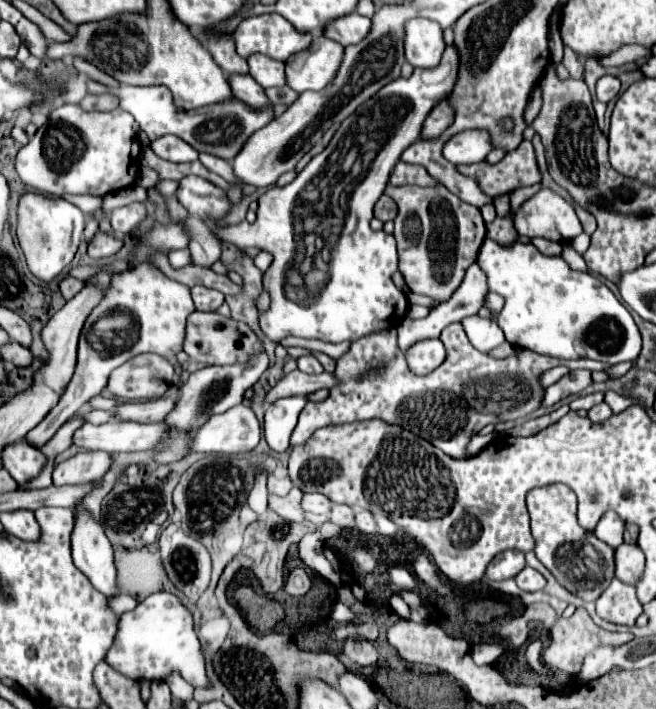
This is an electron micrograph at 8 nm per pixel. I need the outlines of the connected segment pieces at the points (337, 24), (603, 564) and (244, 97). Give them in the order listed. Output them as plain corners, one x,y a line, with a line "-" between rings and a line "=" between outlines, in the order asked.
350,13
346,17
338,17
338,19
330,21
322,29
322,35
330,37
346,47
346,45
354,45
354,43
362,41
362,37
366,37
368,31
370,31
370,19
362,17
358,13
=
546,485
528,493
528,511
532,535
536,539
538,561
572,595
584,601
596,601
614,577
614,549
600,541
594,531
586,531
576,519
576,495
566,485
=
230,75
228,77
230,89
236,99
240,99
246,105
258,107
258,105
268,105
270,101
264,95
264,89
250,77
250,75

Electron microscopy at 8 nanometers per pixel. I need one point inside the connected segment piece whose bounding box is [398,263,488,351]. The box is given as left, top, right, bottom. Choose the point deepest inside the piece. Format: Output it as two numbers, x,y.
469,299

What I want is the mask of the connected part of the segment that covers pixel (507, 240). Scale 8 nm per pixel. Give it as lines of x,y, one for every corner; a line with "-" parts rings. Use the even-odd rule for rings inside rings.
512,211
504,217
496,217
490,225
486,225
486,237
494,239
498,245
512,245
518,241
518,231
512,223

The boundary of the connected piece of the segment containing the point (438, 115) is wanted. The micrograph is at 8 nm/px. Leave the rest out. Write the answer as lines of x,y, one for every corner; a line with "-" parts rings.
440,101
432,113
426,117
424,121
424,129
422,129
422,139
432,139
432,137
440,137
450,125
454,123
454,107
450,105
450,101

